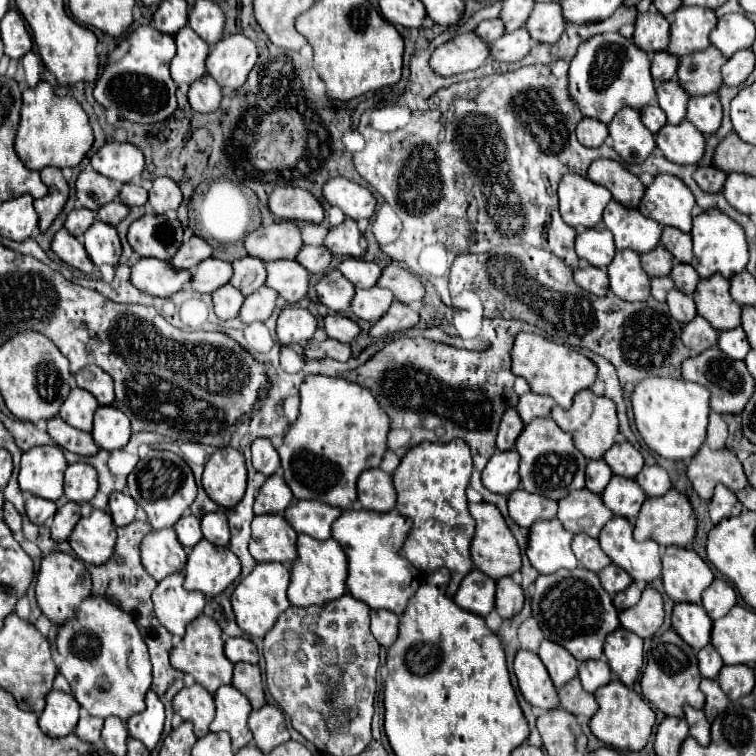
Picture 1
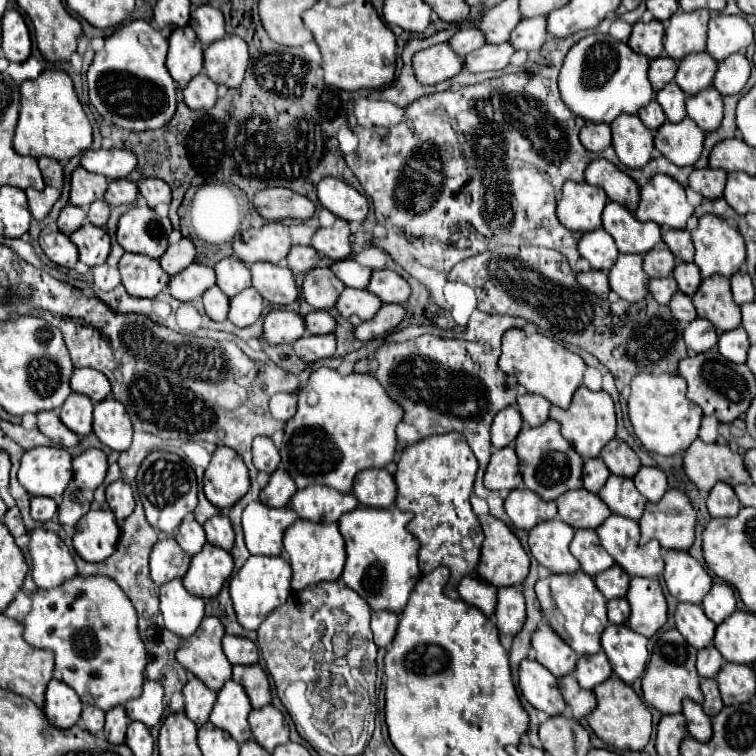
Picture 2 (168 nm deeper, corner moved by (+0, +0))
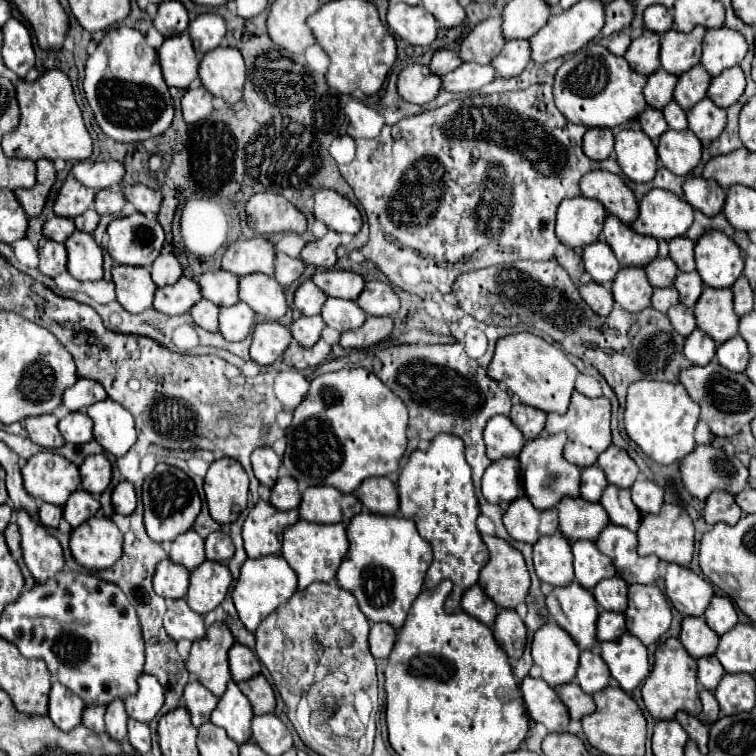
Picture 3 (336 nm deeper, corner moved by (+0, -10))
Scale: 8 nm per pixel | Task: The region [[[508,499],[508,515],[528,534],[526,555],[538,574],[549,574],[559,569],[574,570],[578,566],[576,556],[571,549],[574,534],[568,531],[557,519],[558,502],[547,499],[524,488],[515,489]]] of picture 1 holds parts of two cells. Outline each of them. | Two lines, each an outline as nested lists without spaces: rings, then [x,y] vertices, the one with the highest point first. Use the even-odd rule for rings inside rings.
[[[524,488],[515,489],[508,499],[508,515],[526,532],[535,521],[557,518],[558,502]]]
[[[554,518],[535,521],[527,534],[526,555],[538,574],[577,568],[578,562],[571,549],[574,534],[560,520]]]

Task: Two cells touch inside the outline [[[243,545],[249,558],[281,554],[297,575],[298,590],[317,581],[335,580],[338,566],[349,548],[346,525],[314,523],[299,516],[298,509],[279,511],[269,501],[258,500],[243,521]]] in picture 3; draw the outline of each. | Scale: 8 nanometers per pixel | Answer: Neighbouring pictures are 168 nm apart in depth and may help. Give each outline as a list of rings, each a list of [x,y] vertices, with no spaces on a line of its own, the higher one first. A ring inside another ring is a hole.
[[[258,500],[243,521],[243,545],[248,557],[281,554],[285,527],[300,519],[298,509],[279,511],[269,501]]]
[[[300,519],[294,525],[285,527],[281,555],[297,575],[298,590],[306,589],[317,581],[335,580],[338,566],[349,548],[346,525],[340,523],[314,523]]]

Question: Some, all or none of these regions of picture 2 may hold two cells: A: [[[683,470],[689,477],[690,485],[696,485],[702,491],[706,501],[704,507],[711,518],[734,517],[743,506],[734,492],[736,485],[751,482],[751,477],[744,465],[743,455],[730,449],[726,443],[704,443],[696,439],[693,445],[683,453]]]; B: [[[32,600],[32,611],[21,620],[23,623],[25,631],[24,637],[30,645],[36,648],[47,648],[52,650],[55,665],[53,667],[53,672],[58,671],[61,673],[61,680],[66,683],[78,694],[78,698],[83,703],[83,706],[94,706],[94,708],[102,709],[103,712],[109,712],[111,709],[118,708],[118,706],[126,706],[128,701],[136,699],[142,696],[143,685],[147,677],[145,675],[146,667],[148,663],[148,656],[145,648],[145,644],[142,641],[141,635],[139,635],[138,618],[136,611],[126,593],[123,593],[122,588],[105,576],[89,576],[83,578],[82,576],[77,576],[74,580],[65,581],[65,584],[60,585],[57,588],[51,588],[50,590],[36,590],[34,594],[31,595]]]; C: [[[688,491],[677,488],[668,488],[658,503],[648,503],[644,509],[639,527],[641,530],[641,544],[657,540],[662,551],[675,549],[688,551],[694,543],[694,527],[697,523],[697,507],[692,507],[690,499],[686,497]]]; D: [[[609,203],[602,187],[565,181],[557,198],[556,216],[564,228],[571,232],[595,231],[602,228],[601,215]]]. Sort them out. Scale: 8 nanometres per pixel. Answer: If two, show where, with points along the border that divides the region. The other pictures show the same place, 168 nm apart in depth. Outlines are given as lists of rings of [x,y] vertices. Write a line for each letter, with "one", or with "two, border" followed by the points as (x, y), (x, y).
A: two, border (733, 488), (729, 484), (719, 481), (711, 487), (705, 496)
B: one
C: one
D: one

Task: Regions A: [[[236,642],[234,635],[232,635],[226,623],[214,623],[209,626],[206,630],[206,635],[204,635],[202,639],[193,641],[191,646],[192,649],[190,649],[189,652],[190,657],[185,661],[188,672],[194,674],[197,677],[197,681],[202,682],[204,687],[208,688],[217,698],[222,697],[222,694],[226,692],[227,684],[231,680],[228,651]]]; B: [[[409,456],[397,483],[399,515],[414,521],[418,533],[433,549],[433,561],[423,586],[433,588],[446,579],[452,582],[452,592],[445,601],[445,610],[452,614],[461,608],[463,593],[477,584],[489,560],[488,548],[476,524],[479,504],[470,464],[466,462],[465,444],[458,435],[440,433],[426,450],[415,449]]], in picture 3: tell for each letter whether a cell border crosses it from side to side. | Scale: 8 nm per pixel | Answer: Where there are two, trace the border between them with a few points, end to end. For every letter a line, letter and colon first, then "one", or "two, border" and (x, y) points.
A: one
B: one

